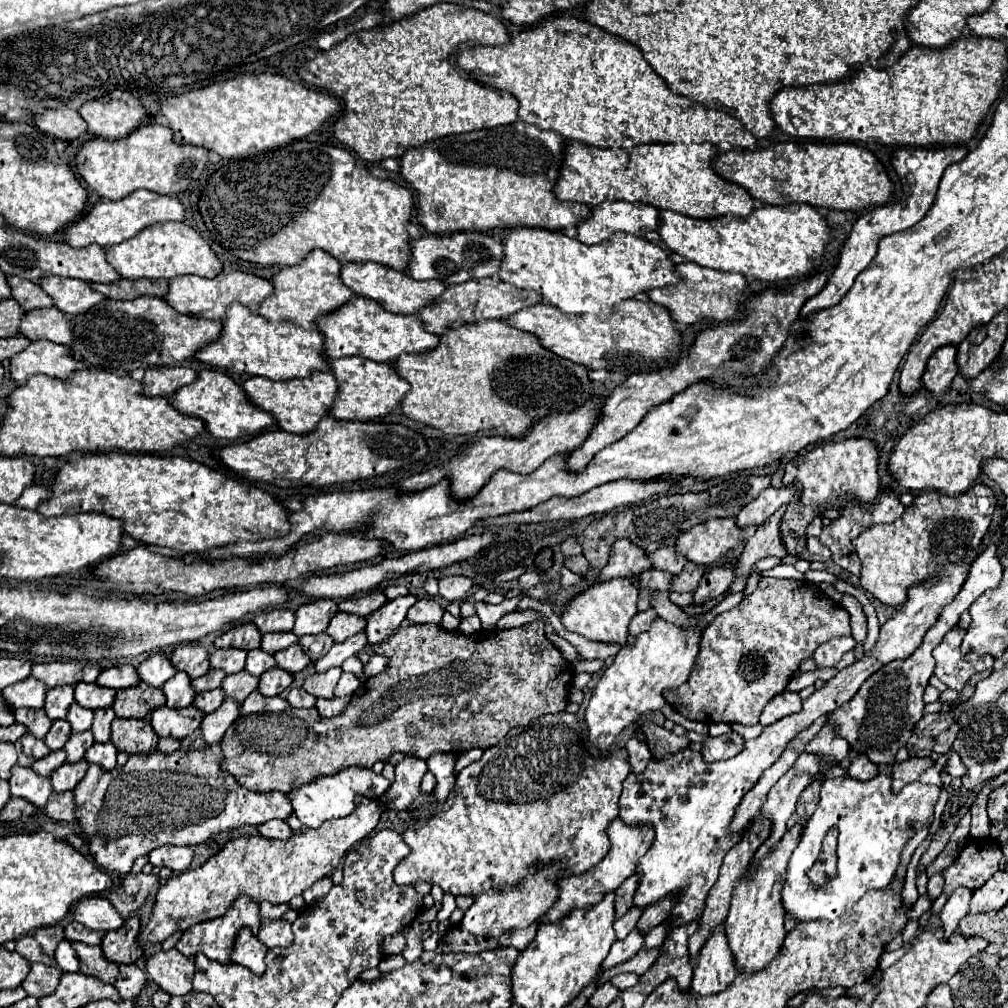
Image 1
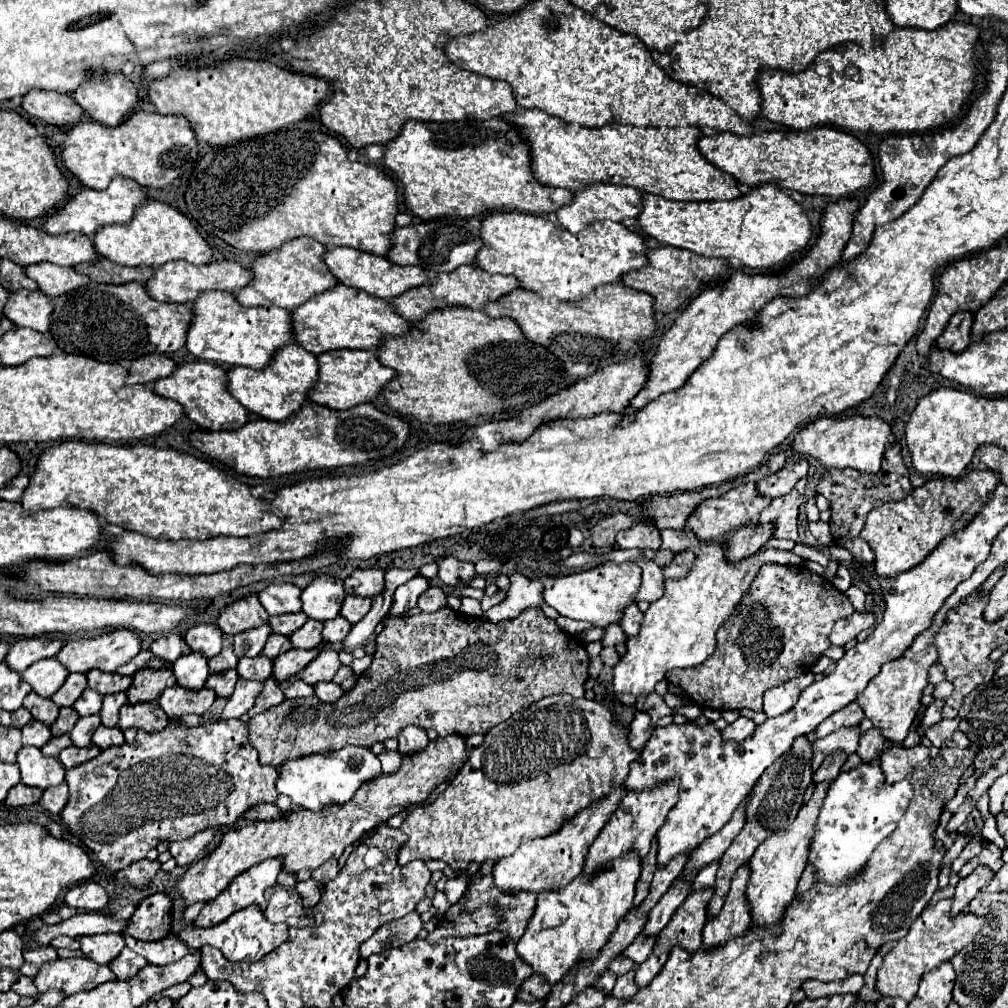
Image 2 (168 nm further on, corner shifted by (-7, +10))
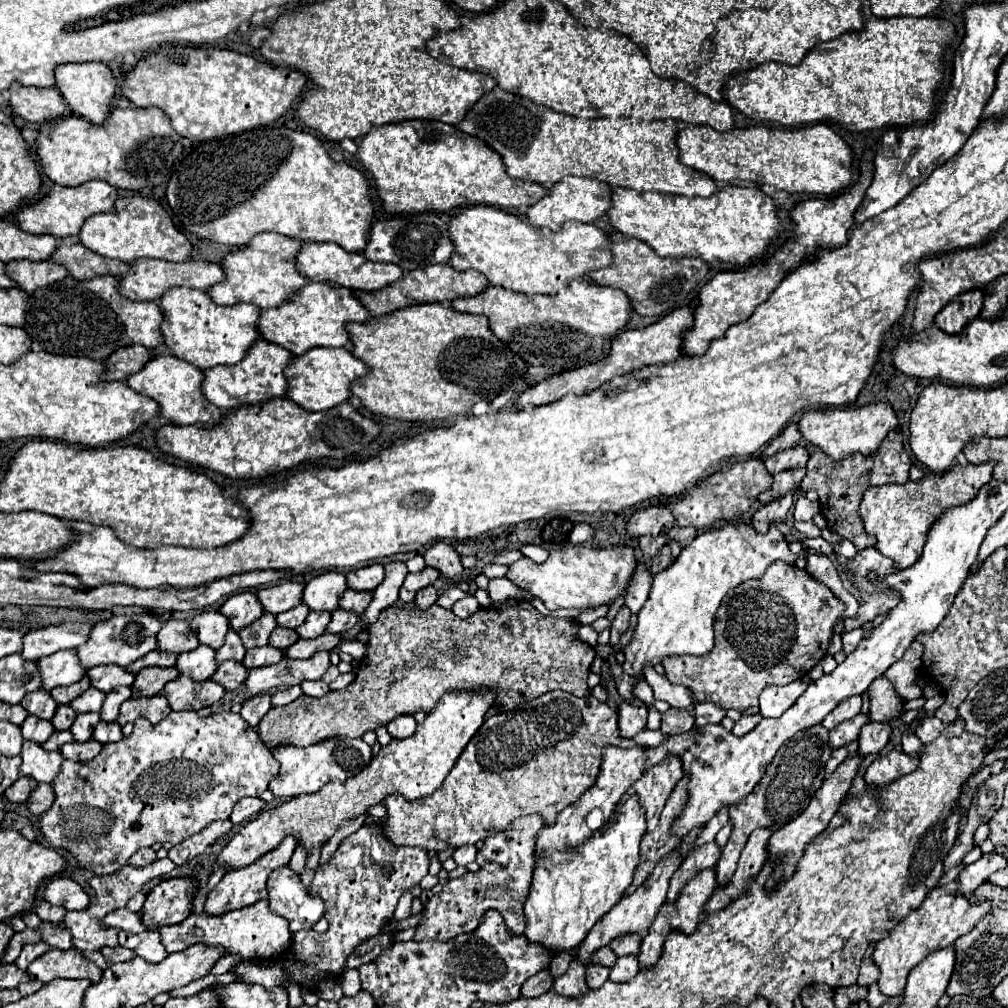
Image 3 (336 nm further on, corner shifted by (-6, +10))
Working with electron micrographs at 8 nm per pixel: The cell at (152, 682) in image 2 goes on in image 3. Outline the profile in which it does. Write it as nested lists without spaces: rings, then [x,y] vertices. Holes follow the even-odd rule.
[[[143,668],[137,676],[135,676],[135,682],[131,686],[133,690],[133,696],[139,698],[139,696],[155,696],[159,694],[167,682],[175,680],[179,676],[177,668]]]

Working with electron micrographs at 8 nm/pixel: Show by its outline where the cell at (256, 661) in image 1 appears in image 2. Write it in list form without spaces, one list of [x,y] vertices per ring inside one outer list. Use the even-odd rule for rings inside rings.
[[[270,634],[270,636],[268,636],[268,640],[266,640],[266,644],[264,644],[262,654],[264,654],[264,656],[268,656],[268,658],[276,658],[278,654],[288,652],[290,648],[292,648],[292,644],[290,644],[290,640],[288,640],[286,636]]]

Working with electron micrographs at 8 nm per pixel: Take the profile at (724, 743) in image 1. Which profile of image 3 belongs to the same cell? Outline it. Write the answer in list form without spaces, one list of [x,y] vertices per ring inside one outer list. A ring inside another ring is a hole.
[[[755,714],[755,716],[741,716],[739,722],[735,722],[735,728],[731,730],[735,736],[745,736],[757,722],[761,720],[761,714]]]

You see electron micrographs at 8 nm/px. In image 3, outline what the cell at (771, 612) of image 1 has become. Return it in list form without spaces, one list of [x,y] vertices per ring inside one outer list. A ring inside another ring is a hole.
[[[773,562],[761,578],[751,578],[733,588],[723,602],[723,610],[715,614],[715,646],[705,656],[667,656],[661,664],[671,684],[687,686],[697,702],[713,700],[721,708],[735,708],[743,712],[749,706],[757,706],[761,690],[769,684],[789,684],[805,676],[827,654],[833,626],[841,618],[845,604],[833,596],[833,592],[787,562]]]

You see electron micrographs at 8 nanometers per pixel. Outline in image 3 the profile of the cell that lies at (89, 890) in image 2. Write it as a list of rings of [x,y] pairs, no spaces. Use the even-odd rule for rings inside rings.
[[[53,878],[43,890],[43,900],[63,906],[65,910],[85,910],[89,906],[89,894],[71,878]]]

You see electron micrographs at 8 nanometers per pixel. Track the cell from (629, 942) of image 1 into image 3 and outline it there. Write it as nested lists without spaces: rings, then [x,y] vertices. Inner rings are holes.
[[[709,842],[709,844],[703,844],[703,846],[695,848],[695,850],[691,850],[689,856],[687,856],[687,860],[681,864],[681,868],[671,878],[669,892],[667,892],[667,900],[675,900],[677,894],[681,892],[683,884],[687,880],[691,880],[703,868],[715,866],[717,860],[719,860],[719,856],[721,856],[721,848],[717,846],[717,842]]]

